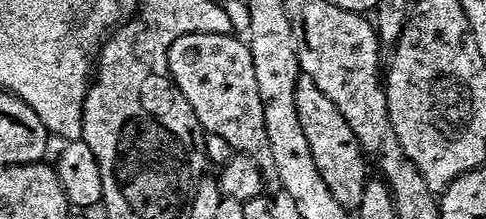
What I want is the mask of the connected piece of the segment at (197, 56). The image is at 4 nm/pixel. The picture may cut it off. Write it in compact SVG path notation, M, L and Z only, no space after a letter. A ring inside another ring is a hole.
M195 32L192 34L185 34L184 36L180 36L179 38L174 38L171 41L170 51L165 51L164 57L166 60L166 65L168 67L168 73L171 78L174 79L174 84L177 86L178 90L184 96L184 100L188 100L188 104L190 105L190 110L194 114L195 123L200 127L203 126L203 131L206 134L214 134L221 140L223 143L227 142L228 145L231 146L231 151L237 152L239 155L245 156L250 158L251 161L254 162L254 165L257 167L259 174L262 177L263 183L270 184L275 181L275 170L273 164L273 156L270 154L269 150L269 138L268 138L268 127L264 122L264 112L262 111L260 95L257 91L256 86L256 75L255 69L253 68L252 64L252 52L249 51L247 43L243 41L241 37L235 36L233 33L230 32Z

